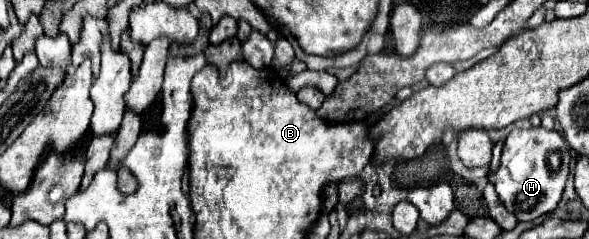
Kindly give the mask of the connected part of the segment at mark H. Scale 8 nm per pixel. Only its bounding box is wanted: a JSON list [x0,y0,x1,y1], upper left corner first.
[490,128,570,222]

